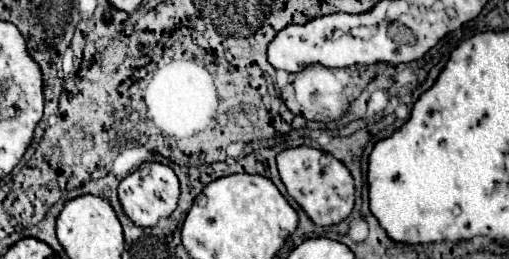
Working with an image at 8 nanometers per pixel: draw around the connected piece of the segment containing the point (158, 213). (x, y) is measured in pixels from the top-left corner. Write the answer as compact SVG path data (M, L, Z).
M157 162L141 164L139 170L123 178L119 184L119 202L125 214L139 228L153 228L161 218L167 218L177 208L177 200L179 200L179 180L175 172L165 164Z

